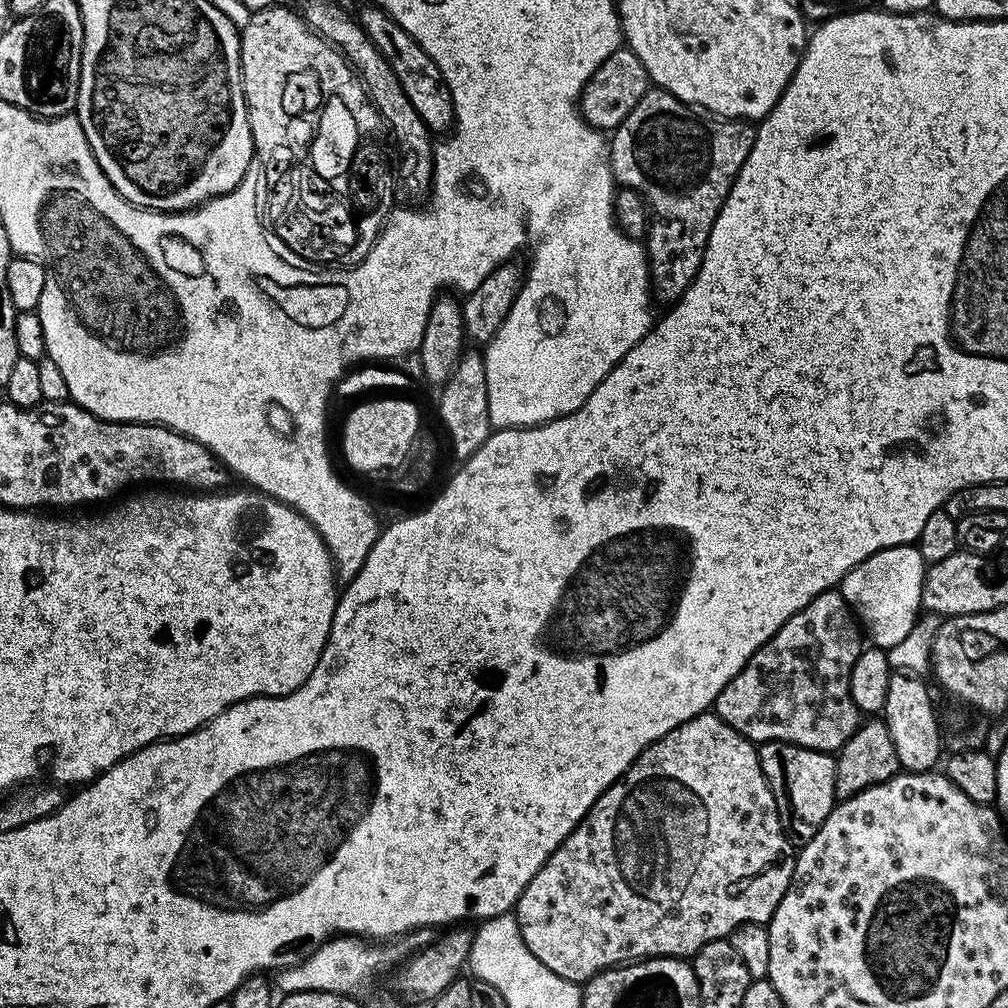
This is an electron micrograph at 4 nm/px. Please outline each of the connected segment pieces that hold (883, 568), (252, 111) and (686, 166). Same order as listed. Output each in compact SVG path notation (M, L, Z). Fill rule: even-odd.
M899 544L893 548L883 548L866 558L858 566L854 566L840 579L838 591L844 595L844 600L852 607L852 614L862 625L862 632L868 636L873 645L885 650L897 646L902 638L909 634L922 615L922 582L926 565L919 547L912 544Z
M281 6L253 12L250 22L240 32L240 77L244 79L244 101L248 107L252 146L258 153L259 163L261 160L279 169L281 165L291 165L296 152L304 154L309 151L320 118L316 109L316 102L320 99L318 94L327 92L328 88L336 90L338 84L346 84L351 70L344 56L312 31L299 11L291 12L287 6Z
M653 87L649 90L642 102L638 102L638 106L634 106L634 110L630 110L630 114L626 114L626 118L622 123L614 129L610 136L610 163L612 166L612 174L617 185L625 188L633 188L637 194L644 198L644 203L650 209L650 223L646 233L646 251L648 254L648 274L650 277L650 288L657 297L660 296L667 302L675 302L679 300L685 290L694 282L694 278L698 274L698 270L702 266L702 258L704 251L708 245L710 238L710 230L714 226L714 222L718 218L718 214L722 210L722 206L726 202L726 198L732 189L732 183L736 181L736 176L742 170L742 166L746 162L746 158L750 154L750 150L754 146L754 138L756 137L756 128L747 120L733 120L731 118L717 118L711 114L698 114L697 109L693 105L686 104L674 94L665 92L663 88Z

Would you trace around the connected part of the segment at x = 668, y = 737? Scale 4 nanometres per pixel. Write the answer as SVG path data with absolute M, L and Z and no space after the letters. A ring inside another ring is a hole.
M715 714L695 716L686 722L682 722L682 726L670 730L670 734L666 734L661 740L654 741L653 744L650 745L618 779L616 779L616 782L609 786L609 788L596 799L594 806L590 806L590 810L580 819L576 829L560 843L558 850L554 850L554 854L550 854L550 858L542 866L542 870L538 870L538 874L534 874L534 878L530 878L530 882L522 890L520 897L516 899L514 915L518 922L518 930L522 934L522 942L530 950L530 954L534 954L534 958L538 958L538 962L542 962L542 966L546 966L546 970L554 970L554 974L558 974L558 978L566 978L572 984L580 986L588 981L590 977L598 975L599 972L604 972L608 968L617 967L625 962L646 960L653 956L691 958L695 956L699 948L715 940L727 938L738 926L742 926L743 924L767 925L774 914L774 910L778 910L778 902L782 902L786 890L792 884L792 875L794 874L796 858L797 853L794 851L794 846L788 840L788 835L784 833L784 827L778 818L778 806L774 802L774 794L770 790L770 786L762 774L760 753L757 745L746 739L742 734L738 734L730 725L726 722L722 722L720 717Z

